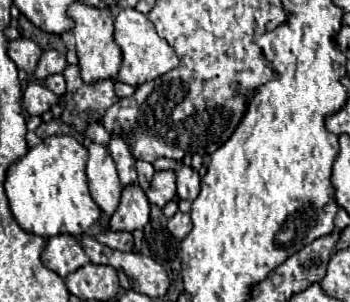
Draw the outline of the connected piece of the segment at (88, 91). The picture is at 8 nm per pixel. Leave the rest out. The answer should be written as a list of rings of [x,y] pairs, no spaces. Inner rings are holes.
[[[67,66],[63,70],[67,90],[61,96],[61,116],[59,120],[71,124],[79,134],[87,130],[89,124],[99,122],[109,106],[113,106],[119,98],[115,96],[113,82],[101,80],[93,86],[87,86],[79,76],[79,66]]]

